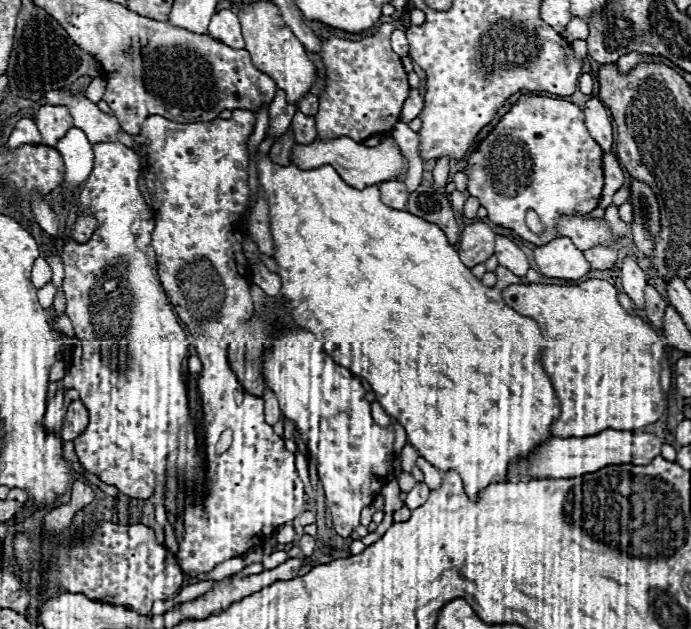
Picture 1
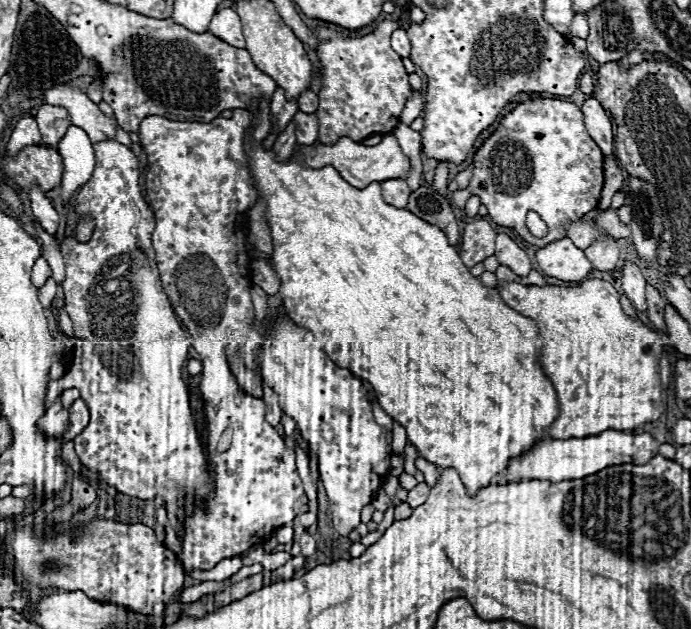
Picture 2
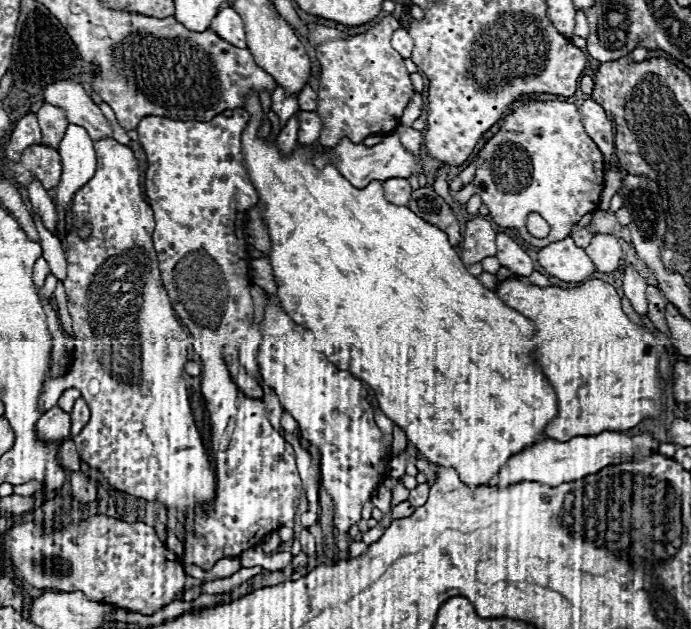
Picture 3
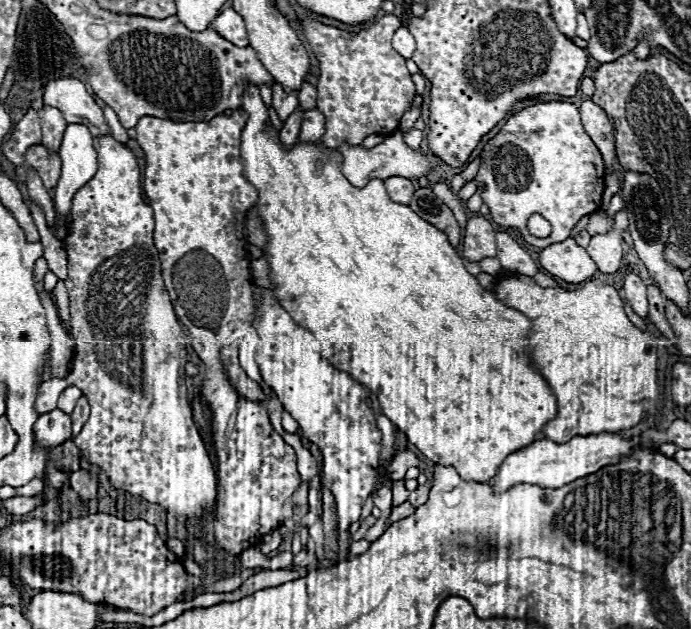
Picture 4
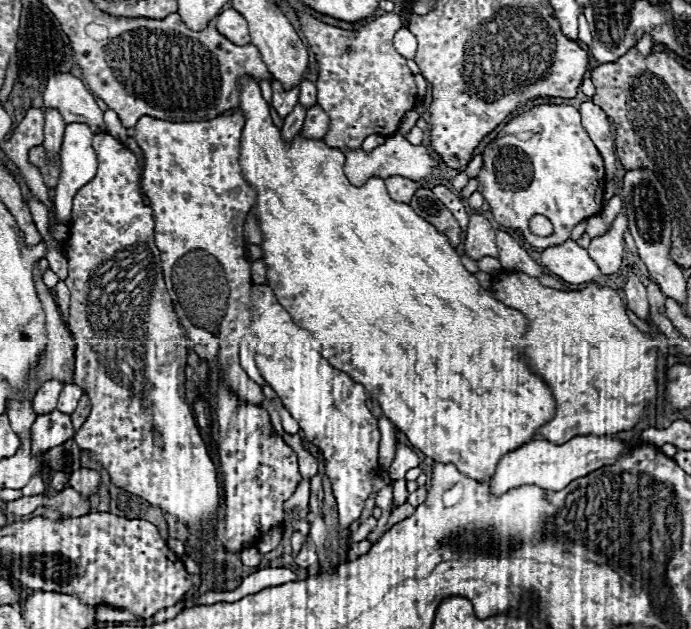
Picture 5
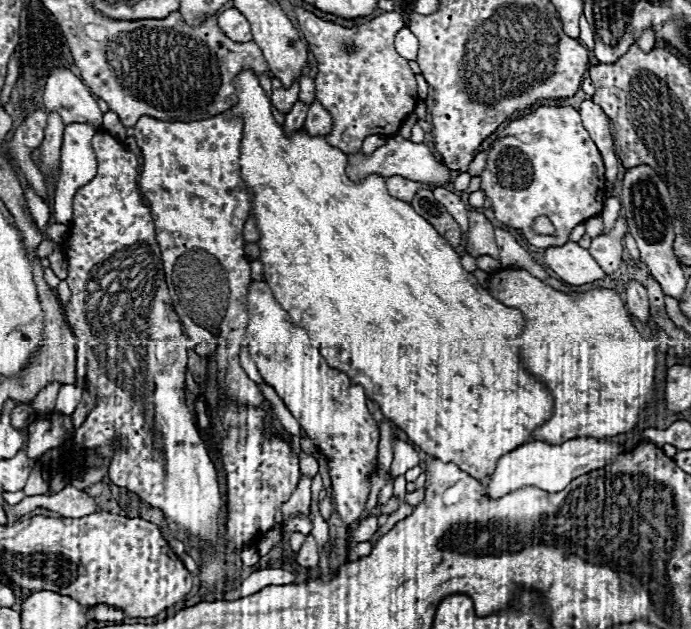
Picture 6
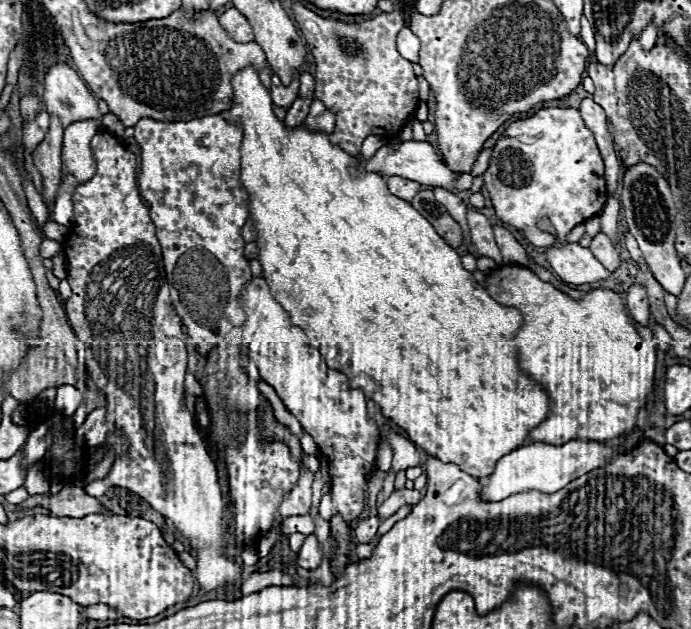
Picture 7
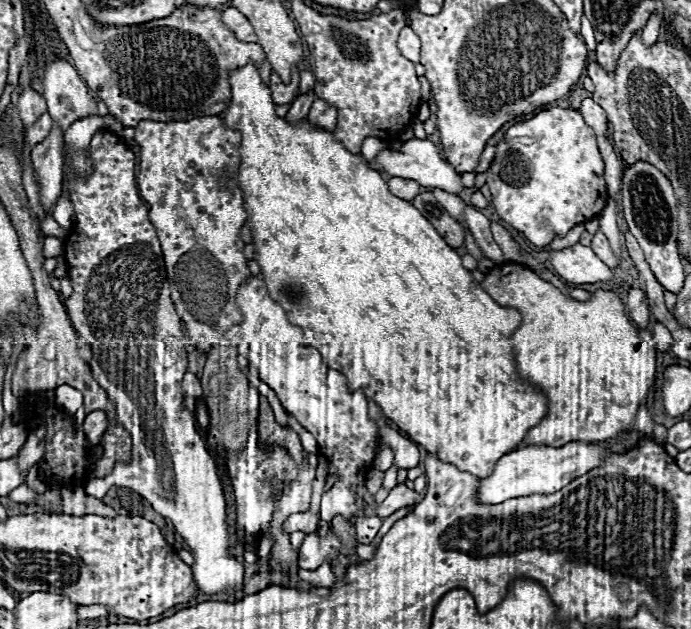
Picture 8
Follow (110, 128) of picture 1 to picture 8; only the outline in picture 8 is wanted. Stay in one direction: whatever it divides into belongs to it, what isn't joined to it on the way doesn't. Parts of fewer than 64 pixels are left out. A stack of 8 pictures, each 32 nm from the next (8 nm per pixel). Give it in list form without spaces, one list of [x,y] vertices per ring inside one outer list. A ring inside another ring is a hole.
[[[56,60],[46,66],[44,98],[50,116],[62,130],[80,118],[98,116],[96,100],[90,96],[84,80],[68,62]]]

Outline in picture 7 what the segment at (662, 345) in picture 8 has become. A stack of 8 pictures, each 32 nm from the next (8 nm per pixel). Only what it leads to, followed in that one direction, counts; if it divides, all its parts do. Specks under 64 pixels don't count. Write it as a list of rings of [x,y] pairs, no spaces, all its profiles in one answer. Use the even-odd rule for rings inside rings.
[[[662,326],[654,328],[654,340],[656,340],[658,350],[662,350],[662,352],[668,352],[672,348],[672,338],[670,338],[670,334]]]

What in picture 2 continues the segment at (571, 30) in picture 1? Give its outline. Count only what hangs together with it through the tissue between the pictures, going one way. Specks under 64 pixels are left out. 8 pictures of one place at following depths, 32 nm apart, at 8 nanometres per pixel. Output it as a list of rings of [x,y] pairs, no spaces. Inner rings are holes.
[[[576,14],[572,18],[570,32],[566,34],[566,38],[572,40],[572,38],[586,38],[586,36],[588,36],[588,22],[586,22],[586,18],[582,14]]]

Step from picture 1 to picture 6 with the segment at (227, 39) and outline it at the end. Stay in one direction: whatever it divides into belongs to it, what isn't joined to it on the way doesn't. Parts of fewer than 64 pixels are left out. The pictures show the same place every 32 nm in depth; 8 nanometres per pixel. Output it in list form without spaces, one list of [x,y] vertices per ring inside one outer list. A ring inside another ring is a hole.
[[[228,8],[224,10],[220,16],[218,16],[218,26],[220,30],[232,38],[234,42],[238,44],[246,44],[252,40],[252,34],[250,34],[250,24],[248,20],[236,10],[236,8]]]

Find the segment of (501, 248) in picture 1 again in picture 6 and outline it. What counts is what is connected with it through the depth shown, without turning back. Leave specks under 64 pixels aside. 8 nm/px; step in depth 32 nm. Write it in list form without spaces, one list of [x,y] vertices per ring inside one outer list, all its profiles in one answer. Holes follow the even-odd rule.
[[[496,228],[496,242],[500,248],[500,264],[504,268],[518,268],[530,272],[536,278],[548,278],[548,272],[530,258],[530,254],[516,242],[510,232]]]

